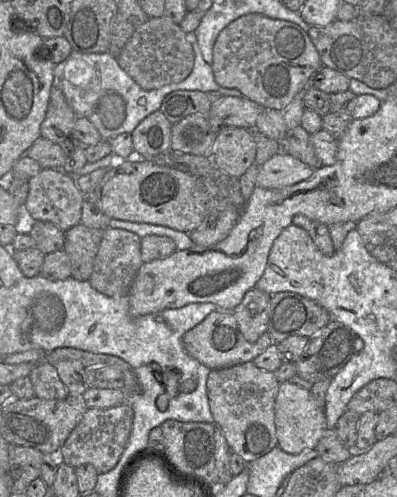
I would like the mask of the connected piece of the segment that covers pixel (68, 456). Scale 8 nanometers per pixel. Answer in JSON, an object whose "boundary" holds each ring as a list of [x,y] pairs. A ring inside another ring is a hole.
{"boundary":[[[128,402],[111,408],[87,409],[80,422],[61,446],[59,450],[60,462],[72,468],[91,464],[99,474],[110,471],[117,465],[126,447],[133,416],[133,409]]]}

